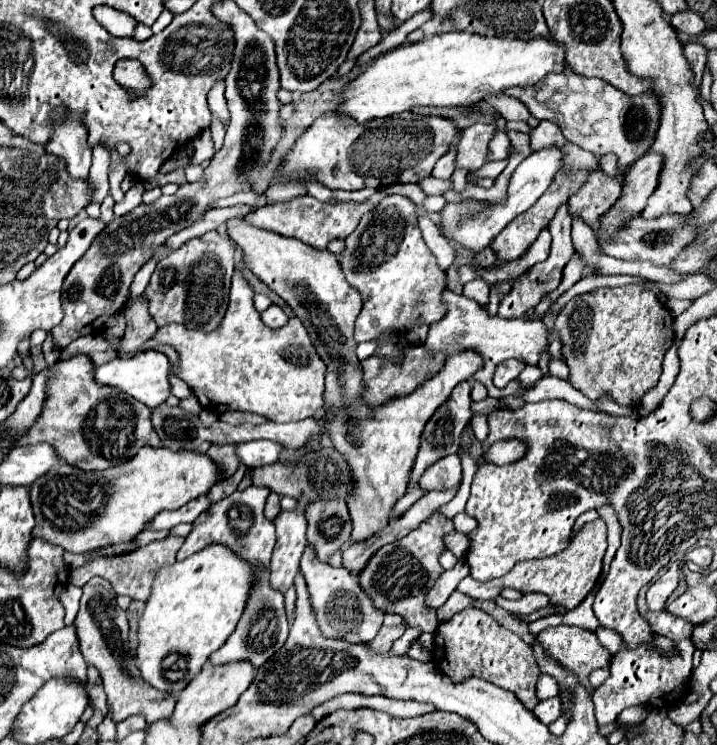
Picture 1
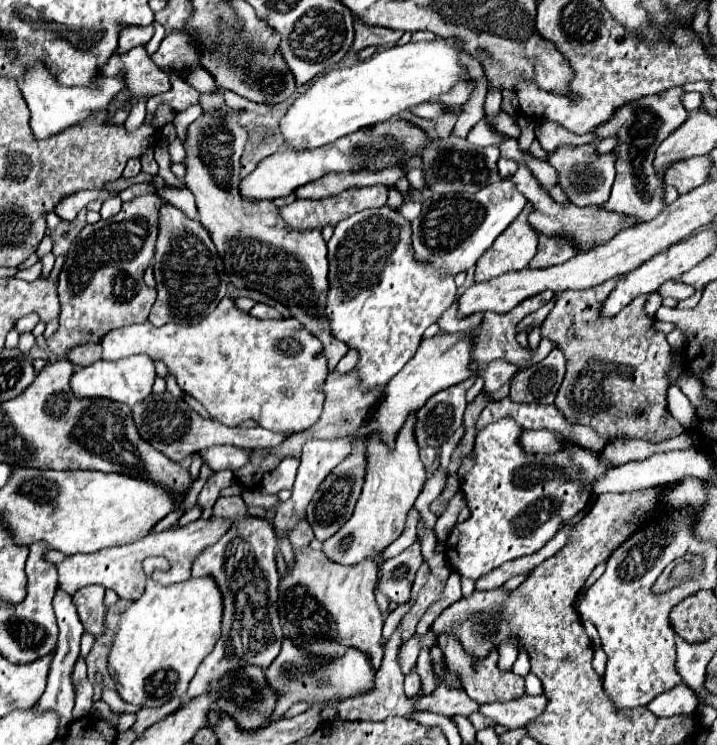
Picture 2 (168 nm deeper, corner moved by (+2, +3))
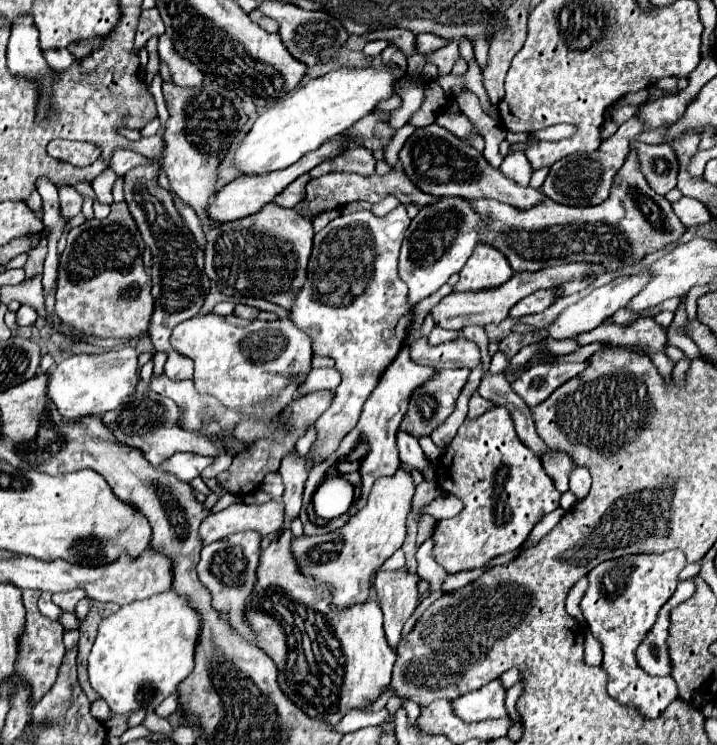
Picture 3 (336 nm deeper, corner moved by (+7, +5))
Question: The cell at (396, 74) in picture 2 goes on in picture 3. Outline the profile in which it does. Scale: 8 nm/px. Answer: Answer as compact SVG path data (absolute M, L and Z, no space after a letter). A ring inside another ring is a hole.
M397 64L339 68L293 90L287 98L283 98L257 118L251 132L237 148L235 166L241 170L239 174L265 174L271 170L287 168L307 152L317 150L323 142L349 130L355 122L375 112L379 102L389 100L393 94L397 94L401 80L397 76L397 70Z

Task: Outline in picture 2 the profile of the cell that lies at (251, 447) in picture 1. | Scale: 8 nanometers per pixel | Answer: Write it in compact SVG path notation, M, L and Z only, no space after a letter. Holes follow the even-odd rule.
M212 446L212 448L206 448L198 454L210 470L224 470L224 468L238 470L242 464L248 462L250 450L234 448L234 446Z

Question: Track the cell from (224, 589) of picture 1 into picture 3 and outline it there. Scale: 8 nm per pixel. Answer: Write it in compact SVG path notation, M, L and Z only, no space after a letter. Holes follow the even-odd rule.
M167 590L153 594L145 600L129 602L119 608L119 612L103 618L99 624L99 634L95 638L93 650L89 654L89 682L97 694L107 700L115 714L125 714L129 710L155 710L169 694L173 694L181 680L185 680L193 670L195 646L201 634L201 614L189 604L185 594Z

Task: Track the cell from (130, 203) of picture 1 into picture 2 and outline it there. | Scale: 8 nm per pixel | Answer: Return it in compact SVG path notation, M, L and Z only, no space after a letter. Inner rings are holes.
M112 196L112 198L108 198L108 200L102 204L100 216L102 216L102 218L110 218L110 216L114 216L114 214L120 212L120 206L122 206L122 200L120 200L118 196Z

